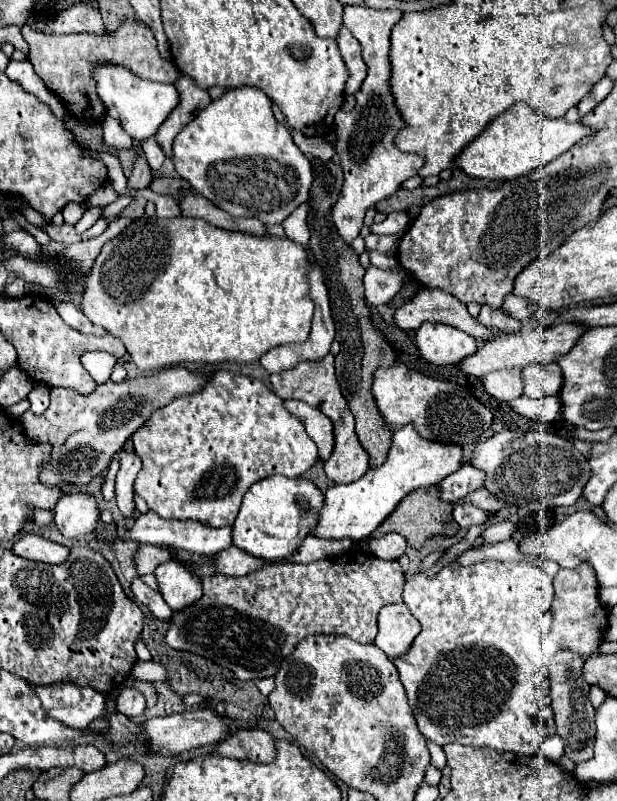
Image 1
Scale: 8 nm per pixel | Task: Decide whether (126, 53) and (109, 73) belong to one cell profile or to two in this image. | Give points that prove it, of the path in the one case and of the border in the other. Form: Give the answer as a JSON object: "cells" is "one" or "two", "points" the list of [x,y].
{"cells":"two","points":[[106,113],[101,99],[98,99],[96,84],[91,76],[93,64],[122,64],[129,67],[131,72],[134,72],[137,76],[155,81]]}

